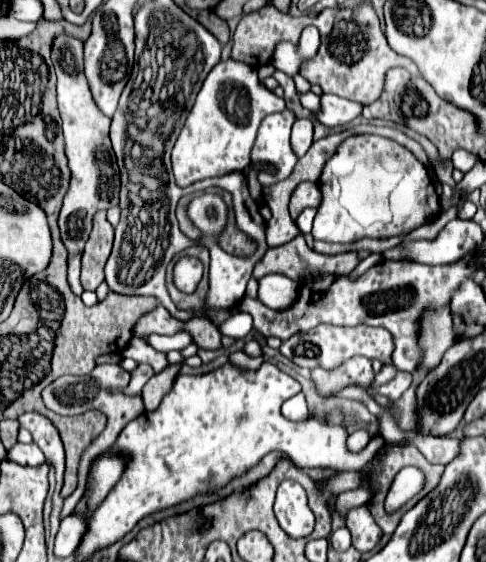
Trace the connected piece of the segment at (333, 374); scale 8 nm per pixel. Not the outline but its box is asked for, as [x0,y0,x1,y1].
[310,357,374,399]

